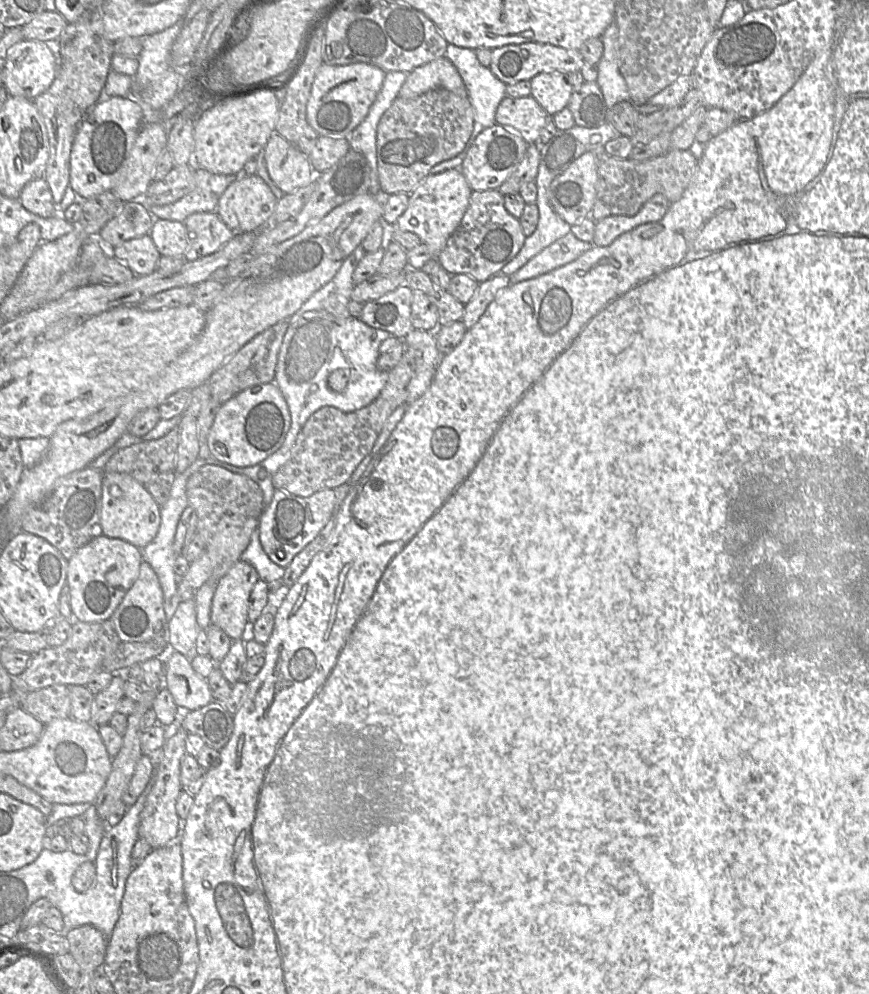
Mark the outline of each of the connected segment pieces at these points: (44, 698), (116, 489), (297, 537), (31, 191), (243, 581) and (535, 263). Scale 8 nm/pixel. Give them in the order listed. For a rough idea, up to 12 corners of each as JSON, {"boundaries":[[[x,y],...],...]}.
{"boundaries":[[[69,687],[28,693],[21,707],[44,725],[71,717]],[[104,472],[105,536],[143,549],[160,506],[126,473]],[[275,489],[260,518],[268,557],[286,568],[334,514],[334,489]],[[44,177],[29,181],[18,200],[43,218],[61,214]],[[240,559],[216,584],[211,624],[252,639],[248,602],[259,579]],[[569,232],[509,277],[536,278],[576,260],[593,246]]]}

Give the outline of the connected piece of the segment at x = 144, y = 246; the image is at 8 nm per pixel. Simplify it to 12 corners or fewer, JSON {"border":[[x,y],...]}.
{"border":[[150,234],[115,246],[114,257],[136,276],[154,272],[161,256]]}

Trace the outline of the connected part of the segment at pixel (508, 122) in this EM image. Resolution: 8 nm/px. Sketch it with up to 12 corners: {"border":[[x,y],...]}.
{"border":[[531,95],[506,96],[497,124],[538,144],[547,112]]}

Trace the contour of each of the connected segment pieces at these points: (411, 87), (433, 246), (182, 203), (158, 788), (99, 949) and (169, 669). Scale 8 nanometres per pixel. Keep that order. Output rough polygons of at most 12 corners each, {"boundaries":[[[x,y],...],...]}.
{"boundaries":[[[441,57],[409,72],[398,97],[436,88],[468,96],[457,68]],[[461,169],[429,174],[395,230],[438,259],[468,209]],[[196,167],[193,191],[174,203],[151,206],[154,219],[184,222],[217,212],[221,195],[238,176]],[[188,732],[161,748],[155,782],[140,813],[139,838],[152,849],[175,841],[183,820],[180,763]],[[84,925],[67,932],[81,973],[101,973],[108,938]],[[163,657],[165,685],[179,709],[213,701],[191,660]]]}

